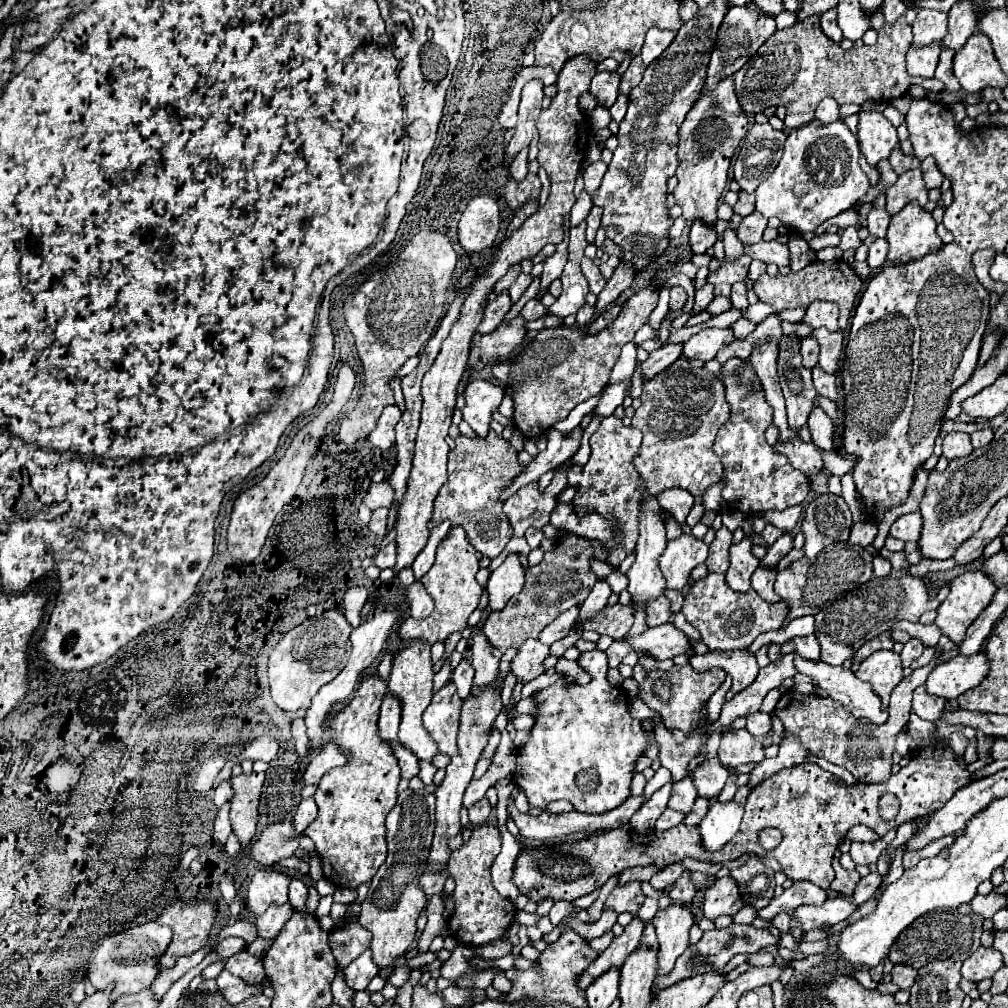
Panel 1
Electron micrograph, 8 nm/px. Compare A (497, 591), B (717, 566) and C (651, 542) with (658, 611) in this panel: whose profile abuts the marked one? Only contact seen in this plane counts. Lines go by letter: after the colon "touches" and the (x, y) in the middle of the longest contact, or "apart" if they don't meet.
A: apart
B: apart
C: touches (646, 606)

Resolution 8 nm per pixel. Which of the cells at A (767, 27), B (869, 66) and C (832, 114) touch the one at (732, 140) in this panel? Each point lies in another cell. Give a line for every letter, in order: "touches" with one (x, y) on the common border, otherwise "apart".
A: touches (717, 83)
B: touches (737, 99)
C: apart

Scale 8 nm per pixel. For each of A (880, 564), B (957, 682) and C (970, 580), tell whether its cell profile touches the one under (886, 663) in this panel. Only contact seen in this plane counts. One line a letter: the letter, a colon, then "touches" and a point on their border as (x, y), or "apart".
A: apart
B: apart
C: apart

